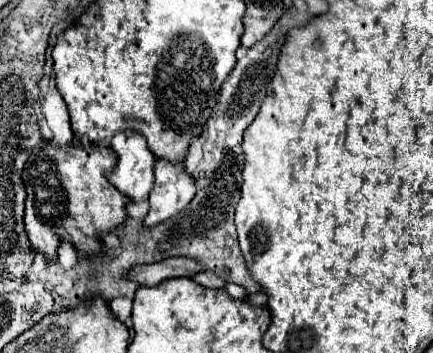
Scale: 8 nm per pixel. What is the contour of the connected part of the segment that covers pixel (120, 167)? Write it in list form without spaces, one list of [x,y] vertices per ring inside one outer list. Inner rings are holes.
[[[135,131],[117,133],[111,141],[117,155],[115,167],[107,173],[109,181],[133,201],[143,201],[153,189],[153,155],[145,145],[145,137]]]

